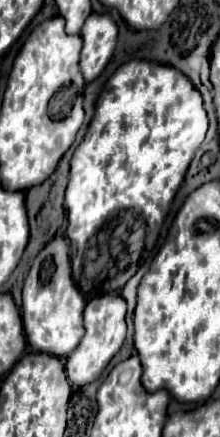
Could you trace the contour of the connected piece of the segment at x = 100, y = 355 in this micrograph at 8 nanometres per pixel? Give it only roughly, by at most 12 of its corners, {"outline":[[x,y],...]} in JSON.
{"outline":[[89,300],[85,336],[67,356],[67,378],[95,382],[121,350],[127,304]]}

